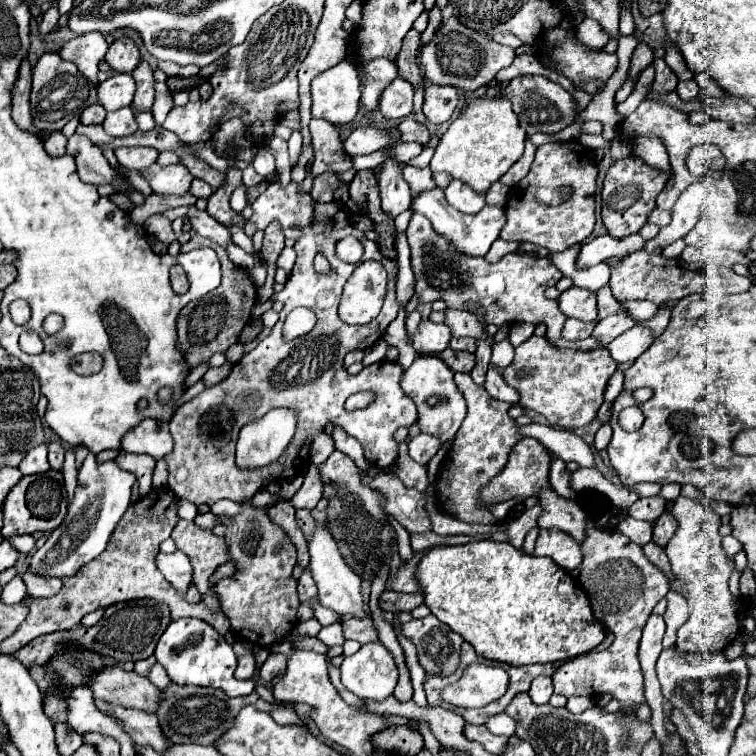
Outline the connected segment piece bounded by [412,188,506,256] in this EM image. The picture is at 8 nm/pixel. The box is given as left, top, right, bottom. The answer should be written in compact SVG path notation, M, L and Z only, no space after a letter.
M434 188L434 190L428 190L428 192L422 192L412 208L420 214L424 214L434 230L444 236L458 252L466 254L466 256L486 256L486 252L490 250L492 242L498 238L502 226L506 224L506 216L504 216L504 210L502 208L496 208L496 206L484 206L478 214L464 214L460 210L454 210L446 198L444 198L444 192L440 188Z

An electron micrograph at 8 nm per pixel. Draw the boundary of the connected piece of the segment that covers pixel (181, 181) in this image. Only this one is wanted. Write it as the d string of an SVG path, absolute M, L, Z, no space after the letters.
M152 164L146 170L140 170L140 174L148 180L152 190L156 194L186 194L190 190L192 174L188 172L186 166L176 164L176 166L160 166Z

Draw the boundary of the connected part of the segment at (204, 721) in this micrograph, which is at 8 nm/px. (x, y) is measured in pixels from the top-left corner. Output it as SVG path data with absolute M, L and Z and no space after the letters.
M168 684L162 690L156 716L158 716L158 724L164 732L164 736L172 744L188 744L188 742L192 742L192 744L214 744L214 740L218 740L218 736L222 736L234 724L238 710L246 704L254 704L262 712L266 710L278 724L298 724L298 722L302 722L290 706L278 706L278 704L264 702L256 692L252 692L248 696L228 698L222 690L216 690L216 688L180 686L180 684Z

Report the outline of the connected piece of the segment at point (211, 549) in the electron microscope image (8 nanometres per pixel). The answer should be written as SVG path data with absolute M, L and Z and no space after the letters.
M178 520L172 530L172 540L176 542L176 548L190 558L194 582L200 594L206 596L212 588L212 584L208 582L210 576L216 572L218 566L224 564L224 560L228 560L224 538L214 536L212 530L198 528L194 522Z

